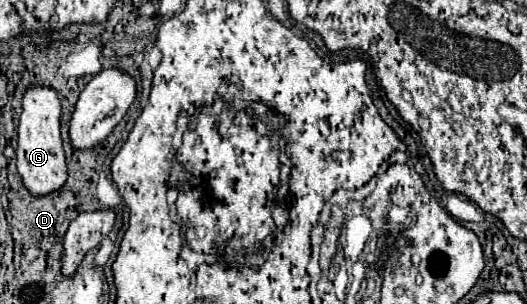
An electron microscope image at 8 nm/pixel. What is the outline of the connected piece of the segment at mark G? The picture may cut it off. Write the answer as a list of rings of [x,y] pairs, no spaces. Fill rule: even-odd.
[[[43,85],[27,87],[23,95],[23,113],[19,119],[17,141],[17,169],[27,191],[33,197],[45,197],[59,191],[67,181],[67,163],[61,139],[61,99],[59,91]]]

